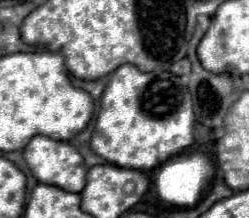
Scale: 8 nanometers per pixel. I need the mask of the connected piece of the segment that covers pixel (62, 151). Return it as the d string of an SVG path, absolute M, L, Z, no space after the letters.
M35 136L25 146L23 158L37 182L53 184L77 194L85 188L85 162L81 154L67 142Z

